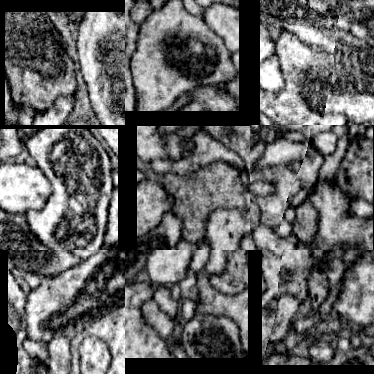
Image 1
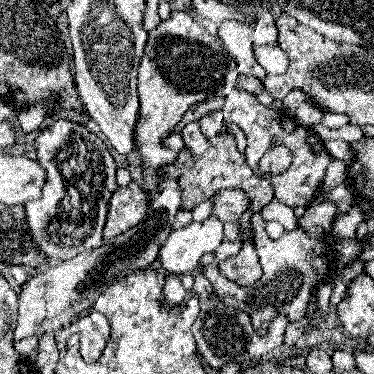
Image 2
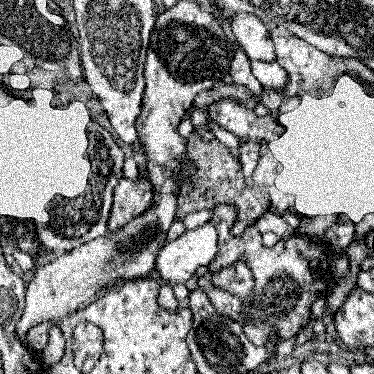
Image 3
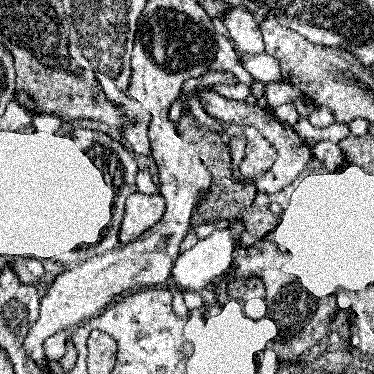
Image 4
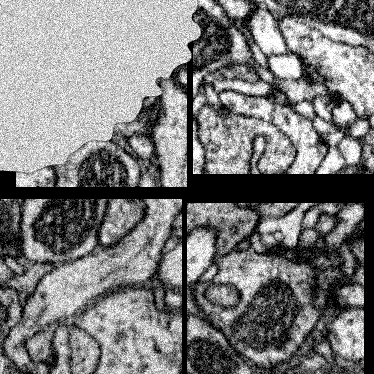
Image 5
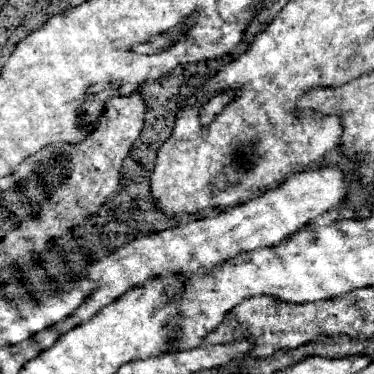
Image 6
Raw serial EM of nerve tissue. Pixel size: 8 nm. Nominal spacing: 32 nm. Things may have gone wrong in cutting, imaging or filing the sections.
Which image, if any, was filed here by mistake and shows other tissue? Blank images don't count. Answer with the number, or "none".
6

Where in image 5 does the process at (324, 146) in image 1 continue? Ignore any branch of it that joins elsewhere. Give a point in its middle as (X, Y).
(350, 149)

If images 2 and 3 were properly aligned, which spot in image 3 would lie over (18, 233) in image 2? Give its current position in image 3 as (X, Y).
(24, 222)

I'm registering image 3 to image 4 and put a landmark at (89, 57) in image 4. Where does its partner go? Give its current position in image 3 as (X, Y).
(102, 68)

